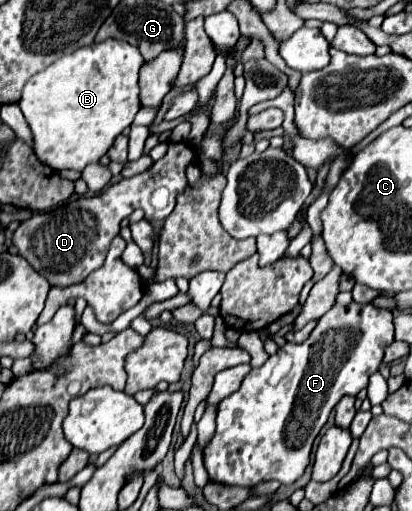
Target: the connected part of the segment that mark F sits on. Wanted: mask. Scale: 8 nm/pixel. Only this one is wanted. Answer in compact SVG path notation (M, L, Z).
M334 305L318 319L318 325L304 343L286 343L262 367L252 369L240 389L218 405L216 433L204 447L204 467L212 483L254 487L264 481L294 483L310 463L310 451L320 429L326 425L330 411L344 397L356 397L368 387L368 379L378 371L384 349L394 341L392 311L374 305Z

